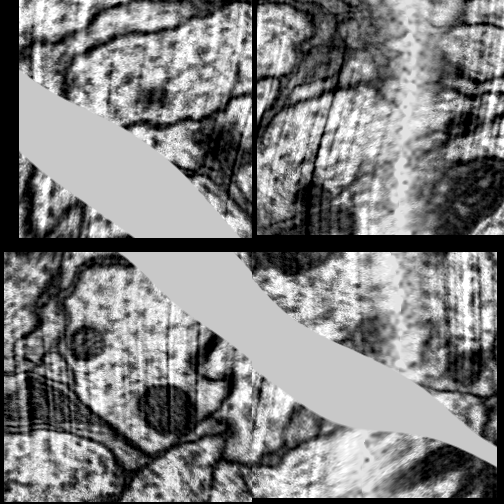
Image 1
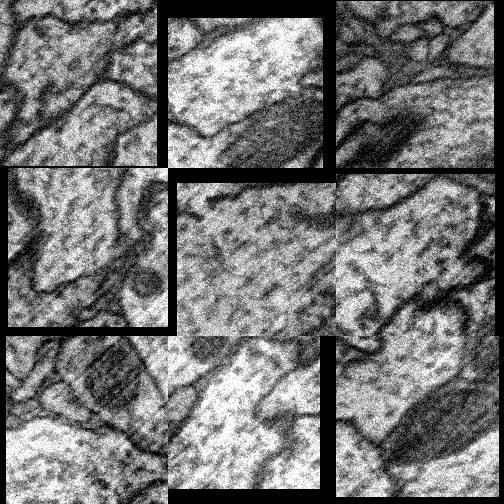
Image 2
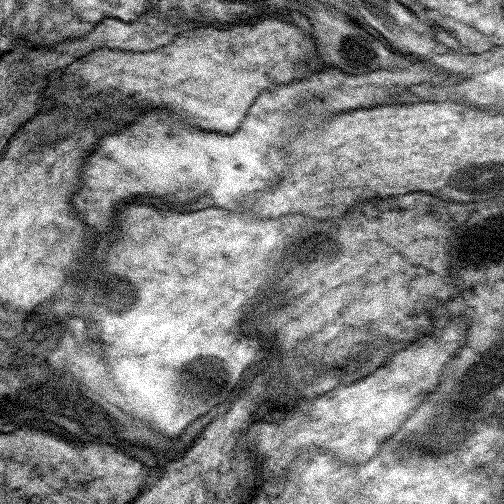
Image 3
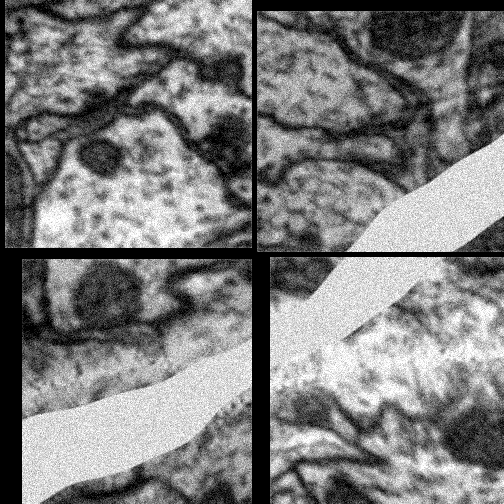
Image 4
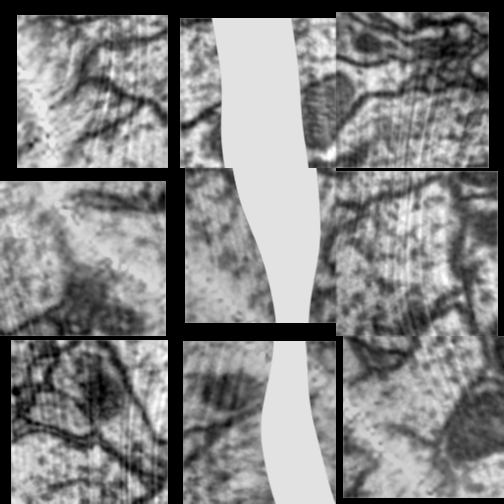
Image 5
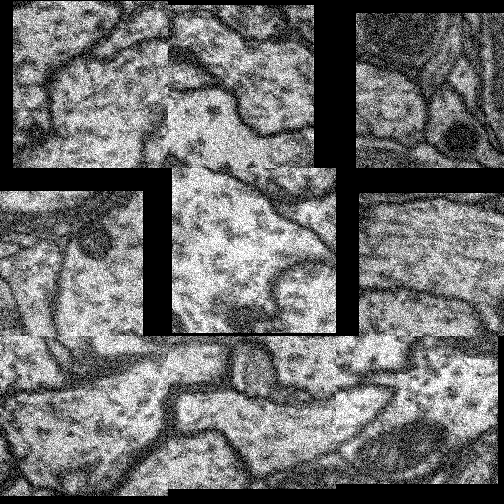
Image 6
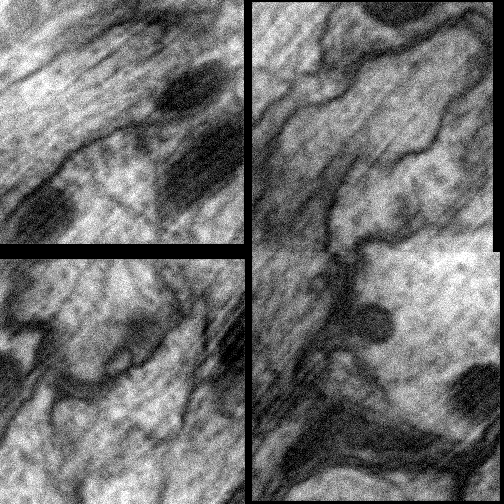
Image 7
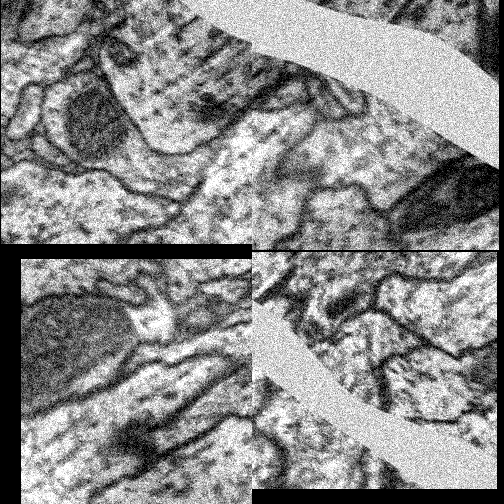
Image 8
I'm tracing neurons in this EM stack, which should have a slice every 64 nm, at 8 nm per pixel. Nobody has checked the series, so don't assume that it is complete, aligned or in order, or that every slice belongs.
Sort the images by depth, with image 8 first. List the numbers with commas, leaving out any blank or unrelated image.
8, 2, 5, 6, 3, 7, 4, 1

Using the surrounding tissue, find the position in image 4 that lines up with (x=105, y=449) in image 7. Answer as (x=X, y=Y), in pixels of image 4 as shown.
(x=195, y=471)

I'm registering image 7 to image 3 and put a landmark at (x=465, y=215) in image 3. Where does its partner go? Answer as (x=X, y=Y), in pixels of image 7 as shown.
(x=177, y=139)

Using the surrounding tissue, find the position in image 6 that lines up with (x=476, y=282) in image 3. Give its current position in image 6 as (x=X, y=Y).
(x=415, y=366)

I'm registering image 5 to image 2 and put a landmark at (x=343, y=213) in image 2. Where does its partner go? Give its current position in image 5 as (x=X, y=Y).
(x=367, y=198)

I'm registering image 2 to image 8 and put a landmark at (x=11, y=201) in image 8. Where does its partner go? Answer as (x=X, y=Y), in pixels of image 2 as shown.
(x=31, y=458)

